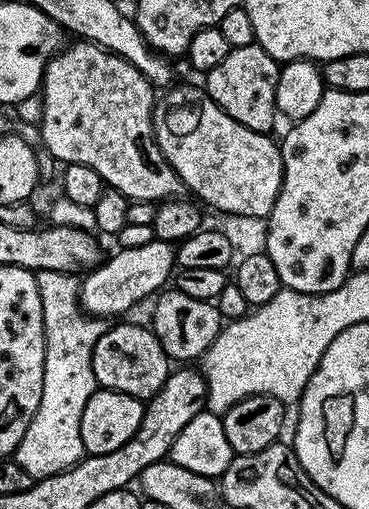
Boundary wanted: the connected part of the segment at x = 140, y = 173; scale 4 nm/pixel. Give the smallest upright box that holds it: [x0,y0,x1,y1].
[38,40,185,203]

